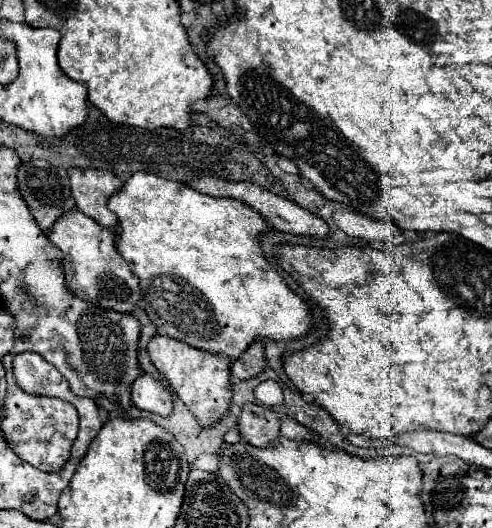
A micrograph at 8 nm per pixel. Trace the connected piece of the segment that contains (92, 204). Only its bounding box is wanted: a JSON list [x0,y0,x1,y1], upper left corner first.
[69,168,121,228]

